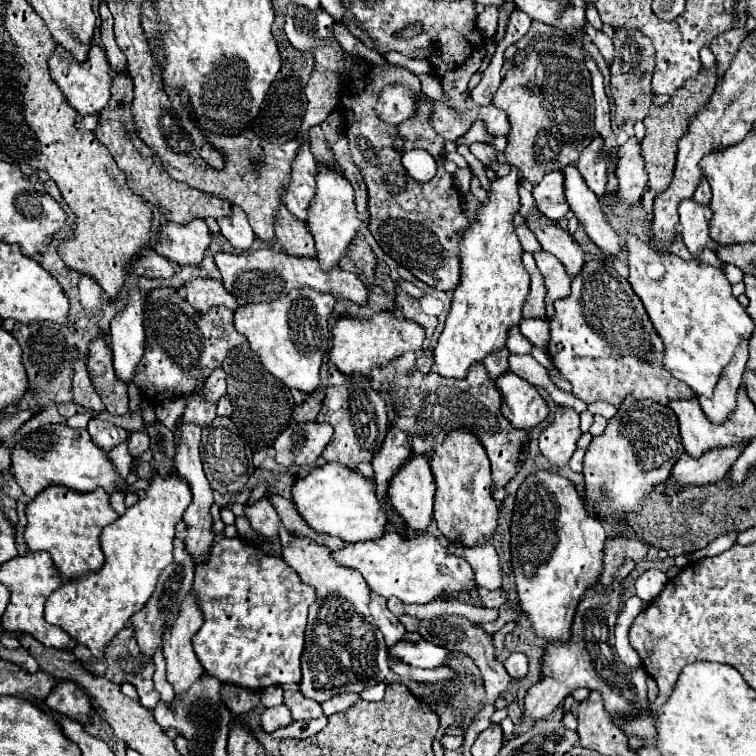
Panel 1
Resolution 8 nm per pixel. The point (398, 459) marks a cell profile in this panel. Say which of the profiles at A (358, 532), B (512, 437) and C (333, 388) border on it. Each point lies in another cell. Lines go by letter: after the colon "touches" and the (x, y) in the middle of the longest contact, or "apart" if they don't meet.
A: touches (376, 490)
B: touches (405, 432)
C: touches (382, 443)

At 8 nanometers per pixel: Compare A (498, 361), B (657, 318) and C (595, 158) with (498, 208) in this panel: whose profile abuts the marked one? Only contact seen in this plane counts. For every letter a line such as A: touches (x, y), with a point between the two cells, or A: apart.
A: touches (492, 351)
B: apart
C: apart

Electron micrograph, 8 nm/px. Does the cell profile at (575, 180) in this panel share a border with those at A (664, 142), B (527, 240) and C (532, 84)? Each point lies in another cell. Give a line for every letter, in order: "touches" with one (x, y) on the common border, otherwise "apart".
A: apart
B: apart
C: touches (567, 164)

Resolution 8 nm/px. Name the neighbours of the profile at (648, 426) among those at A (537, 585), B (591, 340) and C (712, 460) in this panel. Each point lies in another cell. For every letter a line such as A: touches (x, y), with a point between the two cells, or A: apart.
A: touches (589, 510)
B: touches (641, 398)
C: touches (675, 462)

